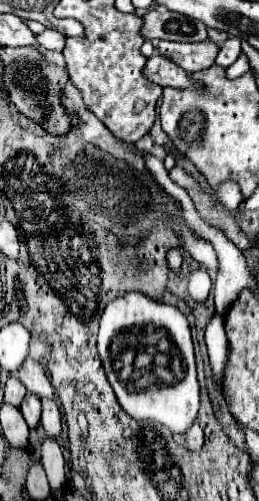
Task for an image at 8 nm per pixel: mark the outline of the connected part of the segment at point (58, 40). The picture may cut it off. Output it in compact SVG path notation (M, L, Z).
M46 29L36 38L40 46L52 51L62 51L65 47L66 37L52 29Z

